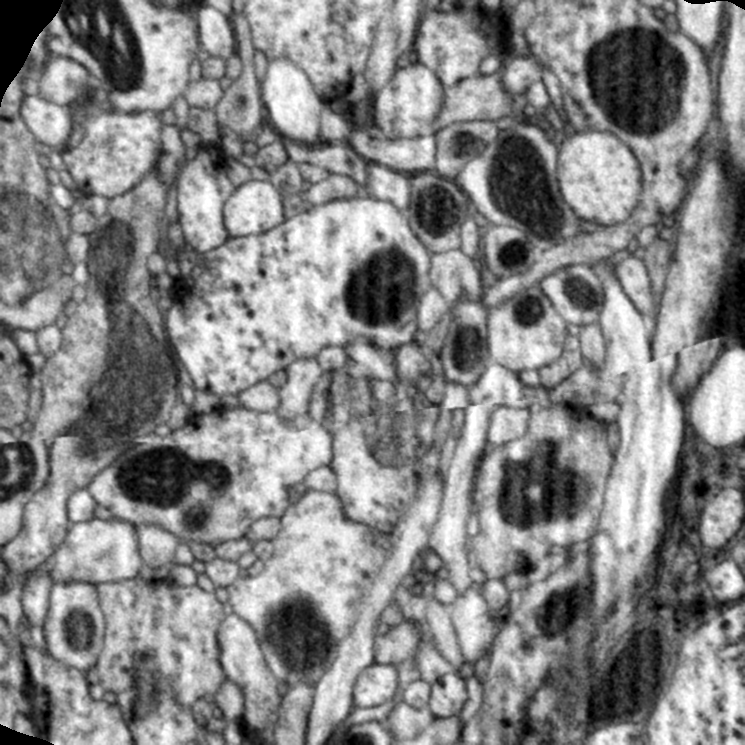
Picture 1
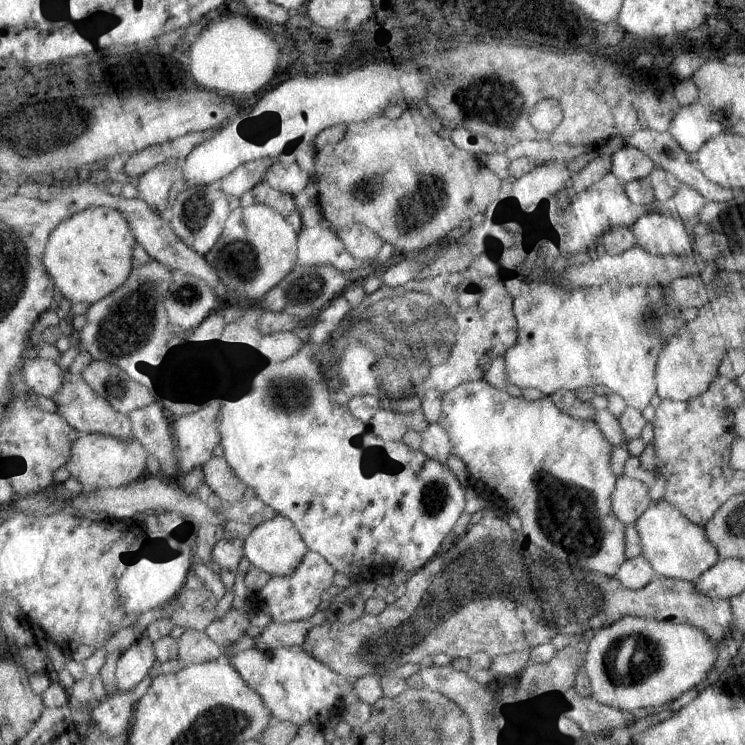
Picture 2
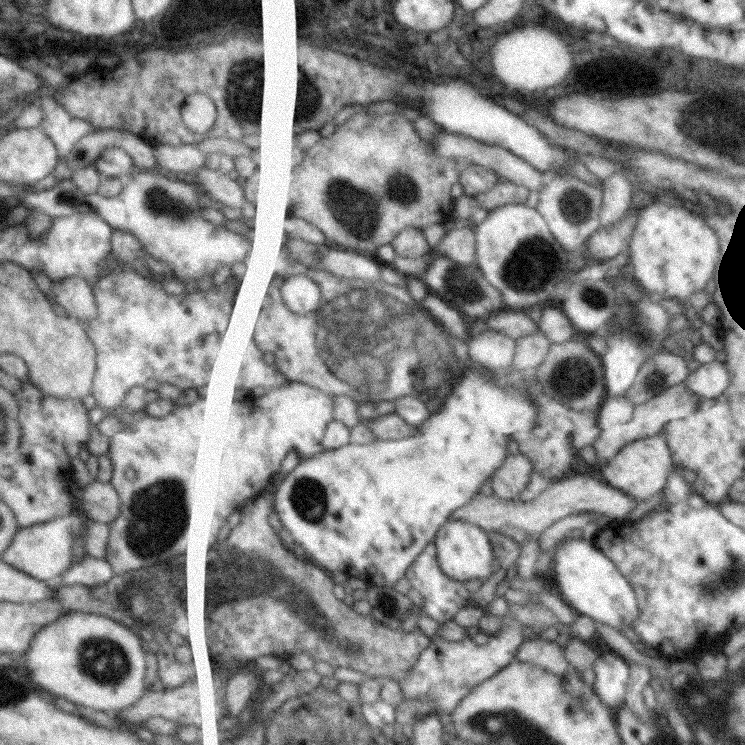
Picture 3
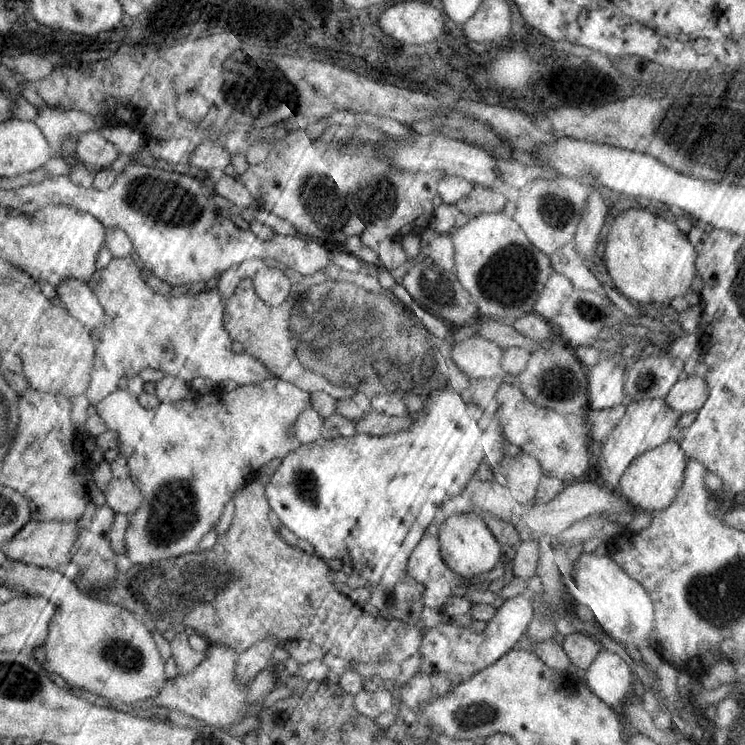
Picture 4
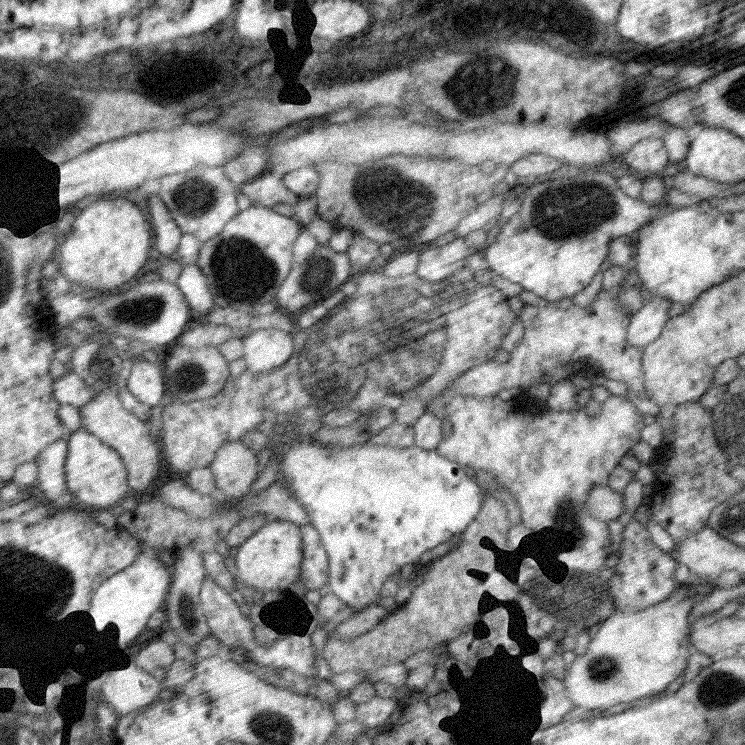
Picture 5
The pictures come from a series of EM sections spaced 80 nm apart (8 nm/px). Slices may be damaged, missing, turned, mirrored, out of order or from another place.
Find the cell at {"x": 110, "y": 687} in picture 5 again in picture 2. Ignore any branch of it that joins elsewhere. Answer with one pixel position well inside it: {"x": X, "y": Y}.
{"x": 137, "y": 664}

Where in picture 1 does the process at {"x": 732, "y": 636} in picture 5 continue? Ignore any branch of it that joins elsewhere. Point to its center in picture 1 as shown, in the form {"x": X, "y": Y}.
{"x": 113, "y": 377}

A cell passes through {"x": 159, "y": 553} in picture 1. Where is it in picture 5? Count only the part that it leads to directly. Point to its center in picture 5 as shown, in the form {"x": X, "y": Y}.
{"x": 603, "y": 504}

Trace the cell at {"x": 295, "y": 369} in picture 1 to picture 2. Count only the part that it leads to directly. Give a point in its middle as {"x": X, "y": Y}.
{"x": 389, "y": 426}

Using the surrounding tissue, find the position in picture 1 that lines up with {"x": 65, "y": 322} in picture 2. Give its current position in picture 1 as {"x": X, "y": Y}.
{"x": 550, "y": 128}

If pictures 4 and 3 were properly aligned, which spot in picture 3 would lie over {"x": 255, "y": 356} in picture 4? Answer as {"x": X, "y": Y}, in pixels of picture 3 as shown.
{"x": 284, "y": 364}

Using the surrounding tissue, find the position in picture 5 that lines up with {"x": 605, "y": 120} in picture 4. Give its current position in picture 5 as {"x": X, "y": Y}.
{"x": 144, "y": 112}

